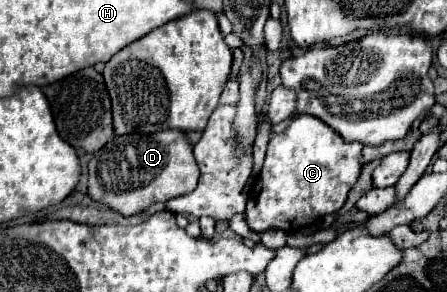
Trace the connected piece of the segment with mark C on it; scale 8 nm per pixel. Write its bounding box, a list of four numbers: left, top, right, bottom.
[244,114,362,234]

